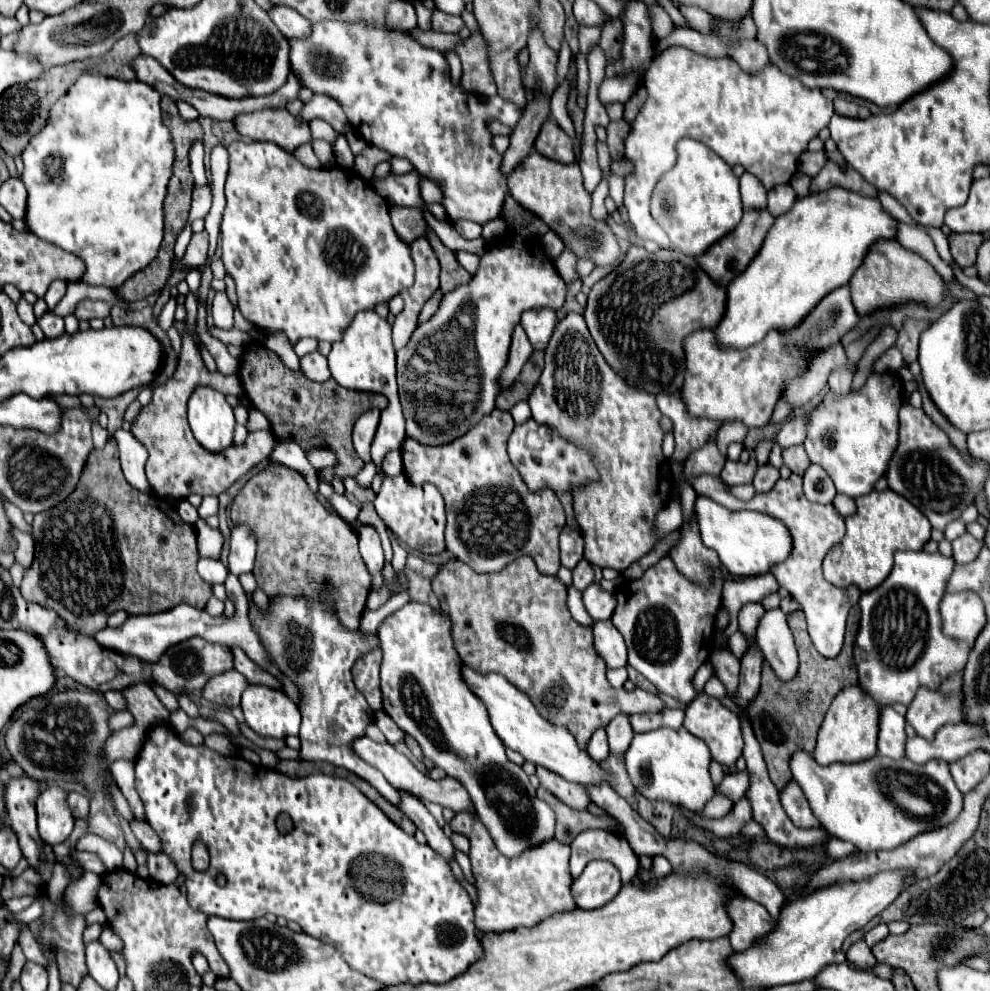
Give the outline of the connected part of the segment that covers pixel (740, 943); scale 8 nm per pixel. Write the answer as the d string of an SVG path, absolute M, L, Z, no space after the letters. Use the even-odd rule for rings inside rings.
M741 892L727 896L725 908L727 914L731 914L731 922L733 922L733 930L729 934L733 950L749 948L755 938L767 934L775 924L767 908L763 908L759 902L753 902Z

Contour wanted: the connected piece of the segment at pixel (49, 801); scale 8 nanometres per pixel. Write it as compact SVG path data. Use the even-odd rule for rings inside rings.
M49 786L37 800L37 822L41 840L49 846L61 844L69 838L75 818L67 804L67 790L61 786Z

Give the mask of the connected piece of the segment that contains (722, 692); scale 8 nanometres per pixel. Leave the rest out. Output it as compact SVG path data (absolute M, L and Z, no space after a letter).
M712 676L705 684L704 686L704 692L706 694L709 694L709 696L713 696L717 699L721 699L723 697L726 697L726 690L721 683L721 681L716 677Z

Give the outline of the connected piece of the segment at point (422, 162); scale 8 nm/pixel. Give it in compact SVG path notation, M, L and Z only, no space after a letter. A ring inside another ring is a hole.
M319 22L313 26L313 34L305 40L291 40L291 68L315 94L323 92L339 100L351 124L357 124L357 132L367 144L387 150L393 156L403 156L429 180L439 182L443 188L443 206L449 220L473 220L485 224L501 216L501 206L507 196L505 176L499 172L501 154L491 148L489 120L501 120L507 126L515 126L521 110L515 104L491 96L487 104L475 96L463 92L451 84L449 64L437 50L423 48L407 32L375 28L347 22Z

